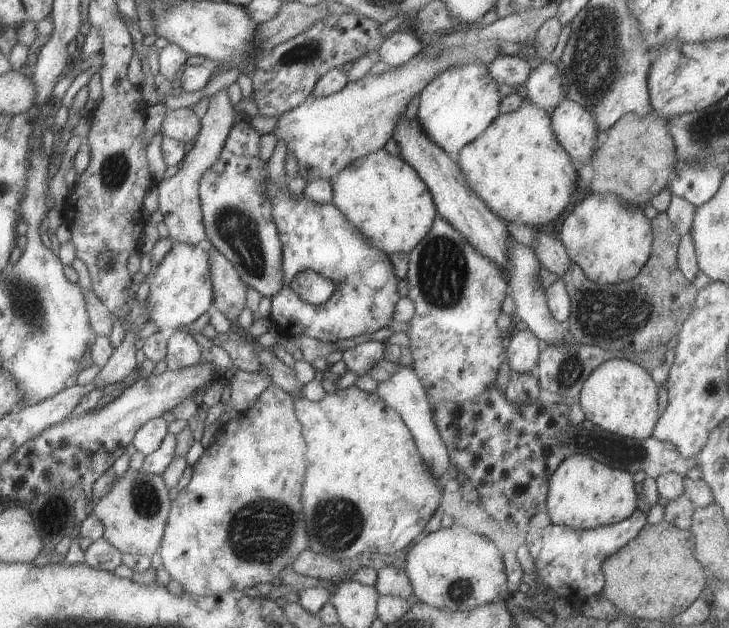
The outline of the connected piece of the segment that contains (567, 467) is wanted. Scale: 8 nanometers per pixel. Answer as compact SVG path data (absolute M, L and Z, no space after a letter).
M585 454L565 457L549 478L546 511L550 522L575 530L619 522L642 507L633 484L632 474L627 470L607 466Z

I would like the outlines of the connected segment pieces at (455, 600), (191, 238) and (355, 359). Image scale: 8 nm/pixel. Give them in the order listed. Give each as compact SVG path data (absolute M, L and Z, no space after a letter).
M451 525L440 526L417 540L406 554L403 569L419 601L441 610L466 611L513 597L514 592L507 588L503 567L502 555L490 539Z
M227 89L217 90L213 93L208 102L207 110L200 119L199 134L194 138L181 161L181 168L177 174L168 179L163 179L156 184L158 210L162 214L162 221L167 226L168 236L173 242L195 246L205 238L202 212L198 195L199 178L201 174L217 160L221 154L223 142L227 138L227 132L235 120L233 105L231 104Z
M369 341L345 349L342 360L346 370L351 370L357 378L367 374L367 370L373 368L377 360L383 360L383 345L378 341Z

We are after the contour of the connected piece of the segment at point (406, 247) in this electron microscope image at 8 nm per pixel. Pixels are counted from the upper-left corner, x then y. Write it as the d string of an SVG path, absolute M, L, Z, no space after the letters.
M379 149L370 152L363 158L357 158L337 174L332 181L332 203L335 208L359 230L377 250L391 254L393 252L408 253L429 232L433 219L437 216L431 193L425 183L417 176L417 172L400 156L391 156L387 150Z

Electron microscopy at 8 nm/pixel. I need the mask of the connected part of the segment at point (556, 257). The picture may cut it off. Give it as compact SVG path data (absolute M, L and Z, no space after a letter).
M542 231L535 236L533 251L541 267L563 278L563 274L569 270L571 260L567 256L565 247L559 239L551 238Z

